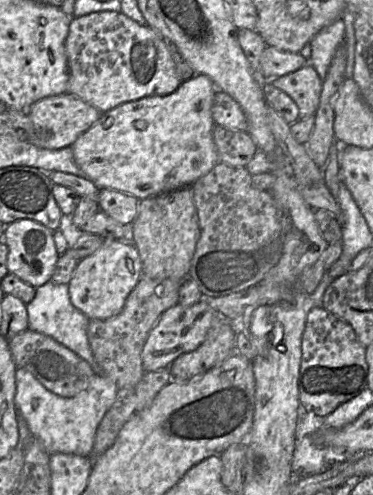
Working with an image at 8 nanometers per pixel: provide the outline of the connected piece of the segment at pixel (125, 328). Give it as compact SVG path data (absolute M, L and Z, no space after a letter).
M141 277L118 315L108 319L89 319L87 334L94 358L103 375L118 389L134 386L143 377L142 350L145 342L160 316L178 304L182 282L183 279Z

